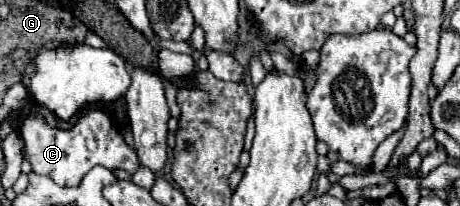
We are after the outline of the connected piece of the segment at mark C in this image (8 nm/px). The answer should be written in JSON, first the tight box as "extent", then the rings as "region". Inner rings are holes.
{"extent":[21,108,139,186],"region":[[[79,108],[77,122],[67,130],[51,126],[39,114],[29,114],[21,124],[21,138],[25,142],[23,156],[31,162],[33,172],[51,178],[59,186],[81,184],[83,176],[97,164],[101,164],[109,170],[119,168],[129,174],[133,174],[139,168],[137,154],[125,144],[123,136],[119,134],[119,130],[113,124],[113,120],[101,110]]]}

